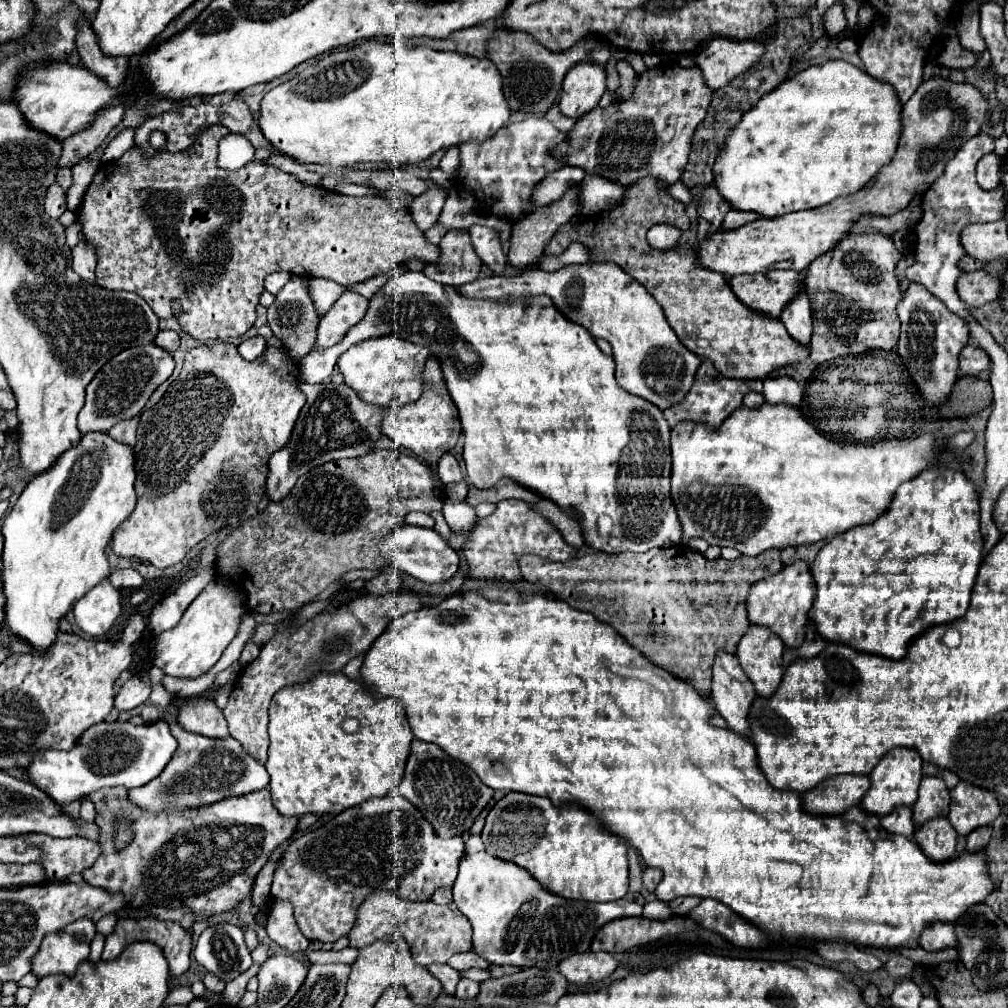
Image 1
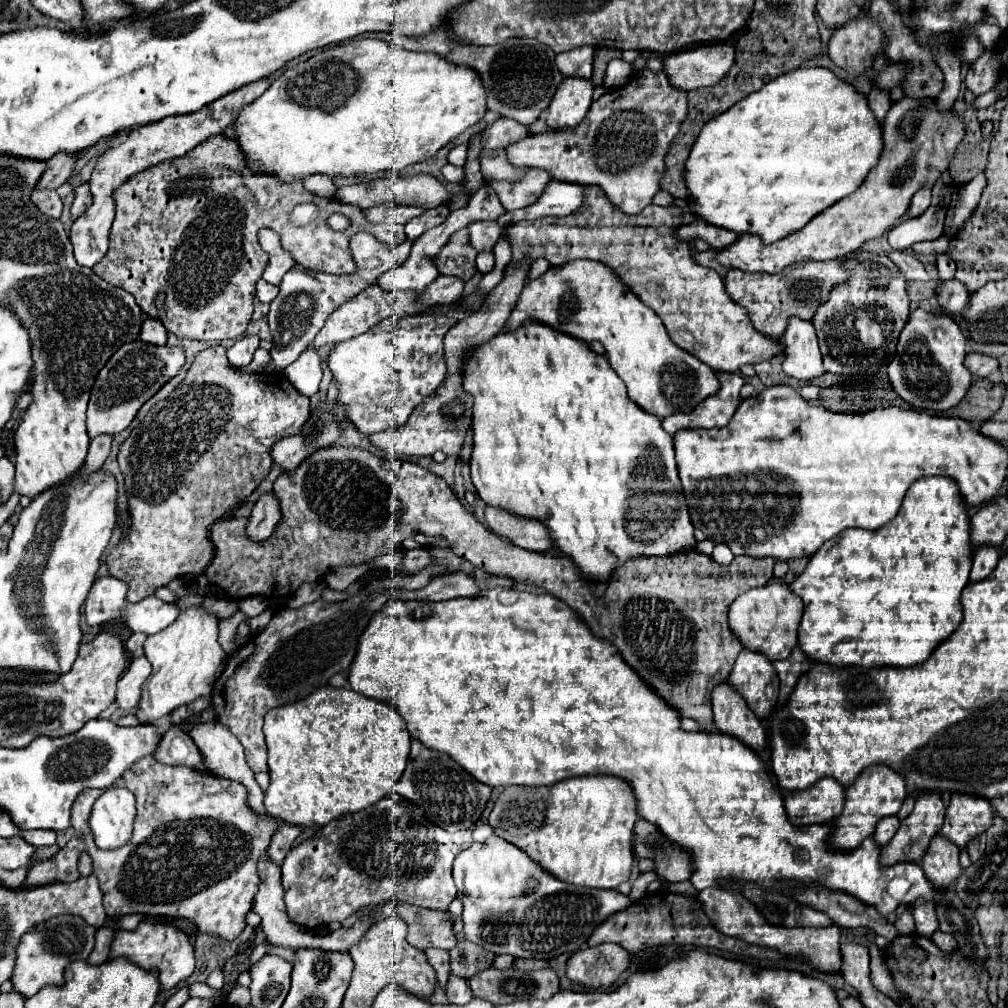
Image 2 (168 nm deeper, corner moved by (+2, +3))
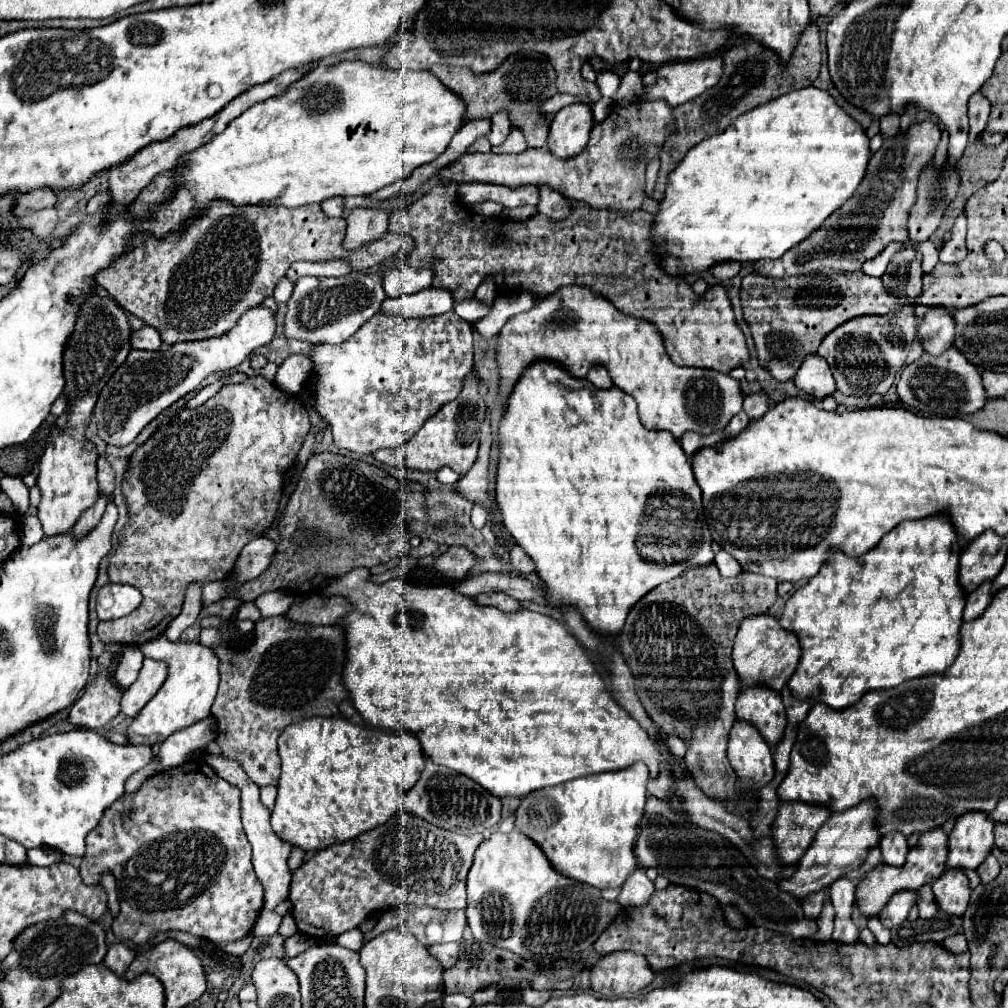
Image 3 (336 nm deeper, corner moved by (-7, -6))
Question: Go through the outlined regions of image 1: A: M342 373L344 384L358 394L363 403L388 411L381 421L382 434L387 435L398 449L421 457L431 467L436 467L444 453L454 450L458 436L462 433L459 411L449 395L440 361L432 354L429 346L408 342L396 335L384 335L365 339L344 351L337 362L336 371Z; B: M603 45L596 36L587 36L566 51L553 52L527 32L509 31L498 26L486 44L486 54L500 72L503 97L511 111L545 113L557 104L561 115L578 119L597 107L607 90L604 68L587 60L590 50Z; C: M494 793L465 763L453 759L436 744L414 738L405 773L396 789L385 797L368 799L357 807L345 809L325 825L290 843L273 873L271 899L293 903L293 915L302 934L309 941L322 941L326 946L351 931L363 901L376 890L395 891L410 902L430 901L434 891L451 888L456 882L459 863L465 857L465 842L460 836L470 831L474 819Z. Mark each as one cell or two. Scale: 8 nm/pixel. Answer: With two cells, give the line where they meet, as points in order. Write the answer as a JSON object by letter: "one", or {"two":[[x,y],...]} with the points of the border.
{"A":{"two":[[431,353],[425,360],[423,369],[424,385],[420,396],[397,410],[388,411]]},"B":{"two":[[586,60],[575,64],[563,76],[557,103]]},"C":{"two":[[395,789],[417,808],[439,836],[442,838],[459,836]]}}

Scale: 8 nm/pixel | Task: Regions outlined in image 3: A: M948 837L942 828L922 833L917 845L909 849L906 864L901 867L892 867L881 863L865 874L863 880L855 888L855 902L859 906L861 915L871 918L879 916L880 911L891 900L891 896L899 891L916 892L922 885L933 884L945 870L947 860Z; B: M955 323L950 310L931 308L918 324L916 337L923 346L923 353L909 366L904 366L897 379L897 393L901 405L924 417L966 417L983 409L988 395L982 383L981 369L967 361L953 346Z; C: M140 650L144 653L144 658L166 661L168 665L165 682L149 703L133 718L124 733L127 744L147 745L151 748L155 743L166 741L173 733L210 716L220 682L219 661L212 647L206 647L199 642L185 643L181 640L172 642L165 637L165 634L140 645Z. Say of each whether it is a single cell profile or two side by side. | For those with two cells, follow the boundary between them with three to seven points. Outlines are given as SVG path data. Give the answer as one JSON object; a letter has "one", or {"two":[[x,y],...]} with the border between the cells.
{"A":"one","B":{"two":[[952,346],[938,355],[929,355],[923,352]]},"C":"one"}

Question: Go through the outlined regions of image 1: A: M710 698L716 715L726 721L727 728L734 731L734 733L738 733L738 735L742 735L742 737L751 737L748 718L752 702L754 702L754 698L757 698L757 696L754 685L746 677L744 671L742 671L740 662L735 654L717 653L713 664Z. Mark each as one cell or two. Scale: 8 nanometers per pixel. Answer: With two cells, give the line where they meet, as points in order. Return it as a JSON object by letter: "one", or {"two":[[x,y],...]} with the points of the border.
{"A":"one"}

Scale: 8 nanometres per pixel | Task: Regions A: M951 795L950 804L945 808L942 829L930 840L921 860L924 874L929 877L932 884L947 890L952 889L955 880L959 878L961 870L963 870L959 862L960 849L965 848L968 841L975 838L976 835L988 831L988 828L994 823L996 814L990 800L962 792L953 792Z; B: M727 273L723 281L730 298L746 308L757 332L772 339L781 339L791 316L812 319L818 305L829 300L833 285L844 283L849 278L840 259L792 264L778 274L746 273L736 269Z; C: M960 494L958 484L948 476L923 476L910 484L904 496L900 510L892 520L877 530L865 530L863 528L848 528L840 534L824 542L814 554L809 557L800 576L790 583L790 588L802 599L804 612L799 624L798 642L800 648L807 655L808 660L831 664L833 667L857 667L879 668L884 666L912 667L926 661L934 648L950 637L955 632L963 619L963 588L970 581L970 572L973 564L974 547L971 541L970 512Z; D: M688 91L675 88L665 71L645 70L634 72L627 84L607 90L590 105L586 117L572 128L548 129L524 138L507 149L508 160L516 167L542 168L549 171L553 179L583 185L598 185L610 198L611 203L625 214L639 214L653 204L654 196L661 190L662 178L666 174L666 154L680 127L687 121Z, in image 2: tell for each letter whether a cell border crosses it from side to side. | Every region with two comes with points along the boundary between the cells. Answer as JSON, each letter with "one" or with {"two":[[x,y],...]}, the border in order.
{"A":{"two":[[938,833],[953,841],[960,848]]},"B":"one","C":"one","D":"one"}

